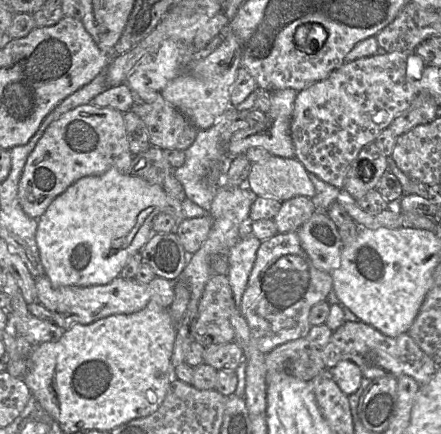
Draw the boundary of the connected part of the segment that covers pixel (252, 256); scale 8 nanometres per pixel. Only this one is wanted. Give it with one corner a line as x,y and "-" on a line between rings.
252,233
244,236
229,252
229,269
227,276
232,288
235,306
241,307
251,271
256,261
257,251
262,241

